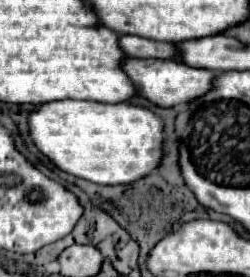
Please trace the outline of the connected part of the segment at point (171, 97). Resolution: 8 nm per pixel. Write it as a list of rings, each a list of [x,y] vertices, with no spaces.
[[[127,58],[123,64],[123,70],[129,74],[129,78],[139,86],[139,94],[145,96],[149,102],[157,106],[177,106],[185,104],[191,100],[197,100],[205,96],[207,92],[213,90],[213,80],[215,72],[205,70],[205,68],[191,68],[185,66],[183,62],[169,62],[169,60],[137,60],[137,58]]]

